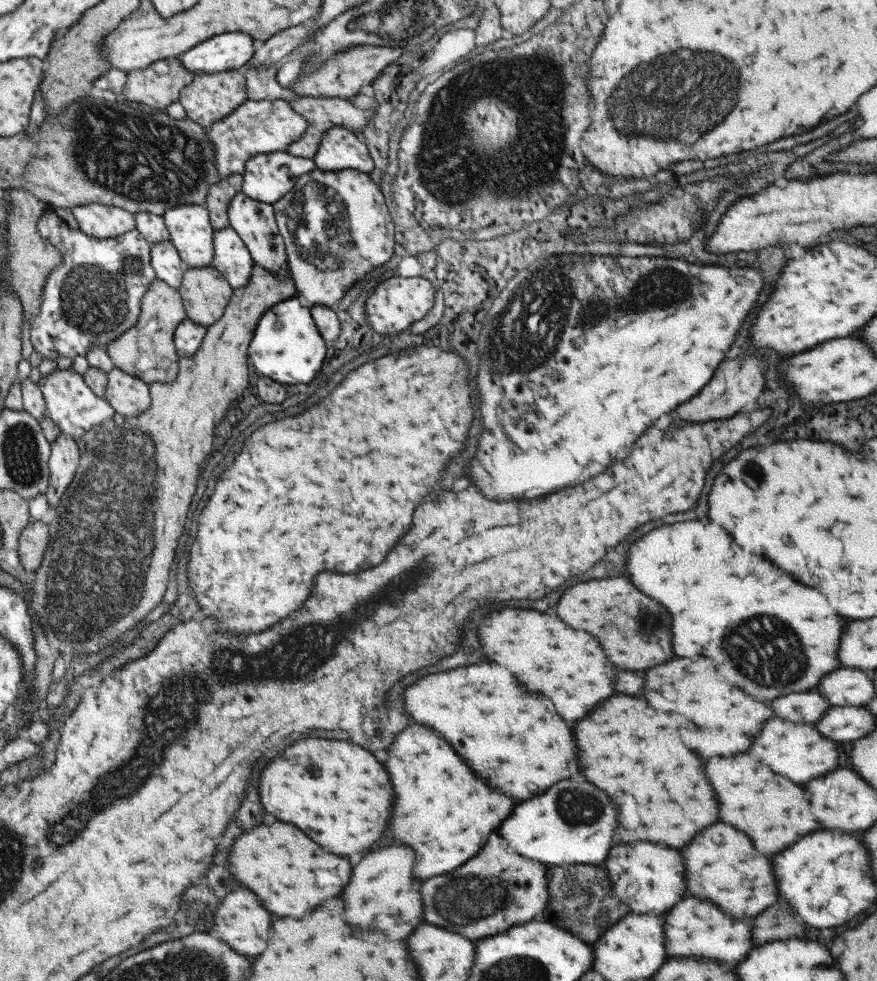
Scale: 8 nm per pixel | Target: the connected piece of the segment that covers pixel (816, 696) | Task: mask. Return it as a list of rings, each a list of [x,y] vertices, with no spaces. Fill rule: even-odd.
[[[816,690],[794,692],[778,696],[769,702],[774,716],[785,721],[814,723],[823,718],[830,701]]]

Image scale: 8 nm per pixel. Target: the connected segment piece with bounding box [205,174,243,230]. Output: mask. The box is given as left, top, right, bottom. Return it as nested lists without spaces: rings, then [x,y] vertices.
[[[230,174],[220,179],[220,182],[212,184],[206,196],[207,210],[212,228],[222,230],[229,227],[228,208],[230,200],[241,192],[242,175]]]

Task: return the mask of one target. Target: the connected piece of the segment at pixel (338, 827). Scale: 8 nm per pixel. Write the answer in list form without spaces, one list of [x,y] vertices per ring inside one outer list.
[[[298,740],[260,774],[264,808],[282,822],[296,824],[312,840],[330,846],[332,854],[366,852],[388,830],[394,808],[392,782],[386,768],[362,746],[344,740]]]

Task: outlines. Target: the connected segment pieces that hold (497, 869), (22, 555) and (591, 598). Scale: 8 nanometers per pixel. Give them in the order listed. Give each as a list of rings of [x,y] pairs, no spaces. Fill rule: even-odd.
[[[492,834],[490,842],[478,856],[448,872],[446,878],[436,876],[421,882],[426,924],[464,935],[474,941],[496,936],[515,925],[535,921],[542,916],[548,909],[548,900],[551,900],[548,868],[552,869],[553,866],[530,860],[516,852],[508,852],[500,840],[500,836]]]
[[[42,521],[30,522],[19,536],[18,555],[24,568],[33,573],[43,561],[50,545],[48,525]]]
[[[628,578],[592,580],[572,586],[560,598],[556,616],[572,628],[594,634],[606,648],[608,660],[616,666],[626,666],[632,670],[642,668],[642,672],[677,657],[672,650],[672,616],[668,616],[662,604],[650,596],[644,596]]]

